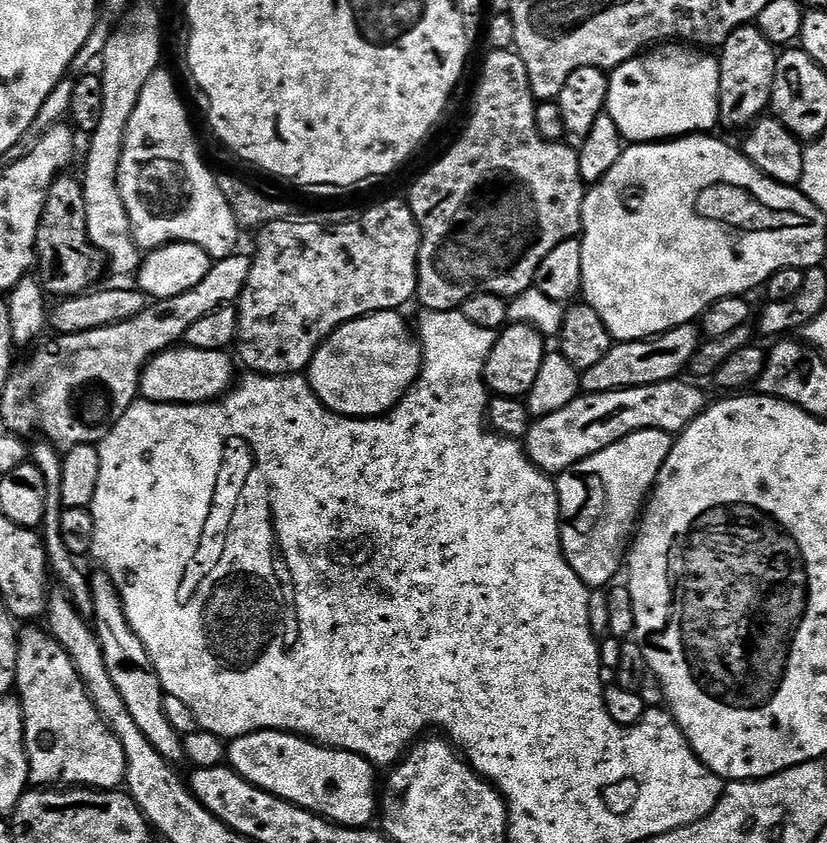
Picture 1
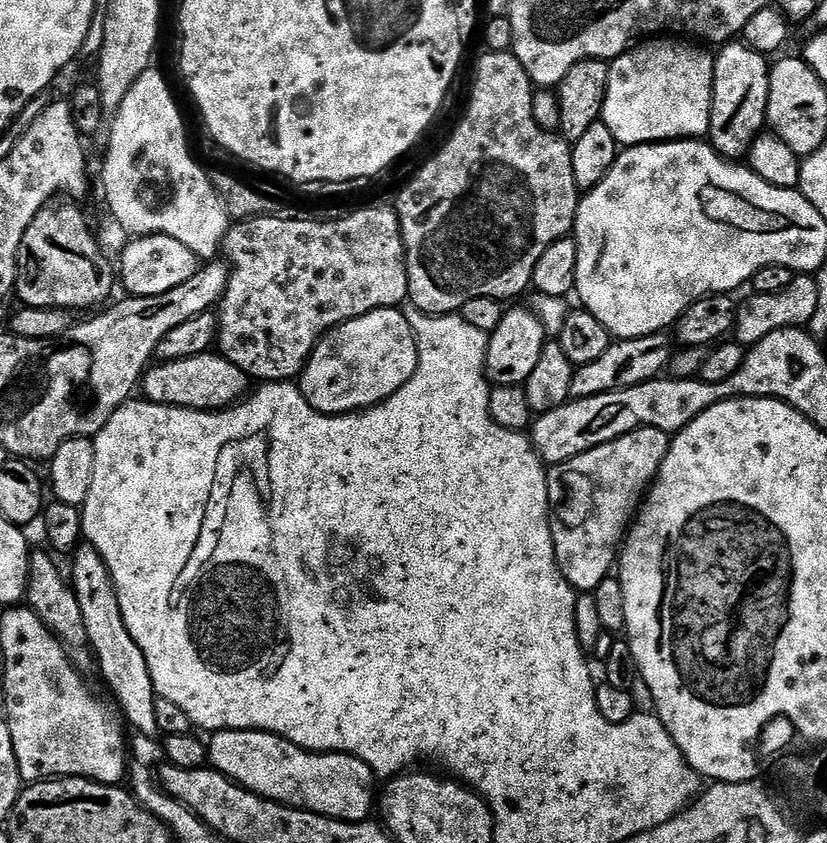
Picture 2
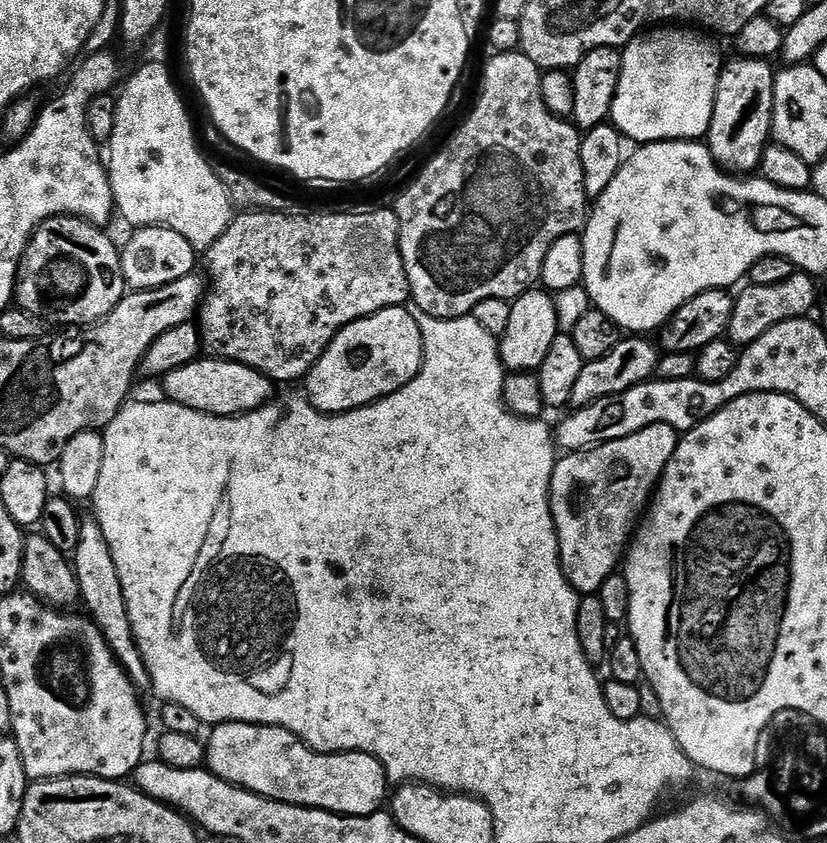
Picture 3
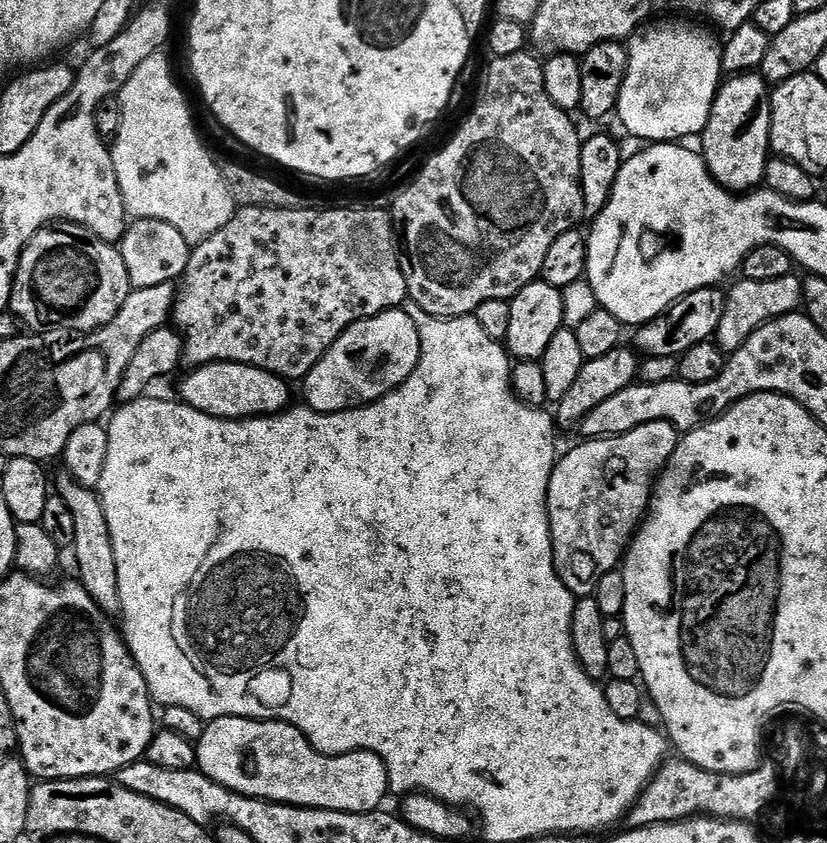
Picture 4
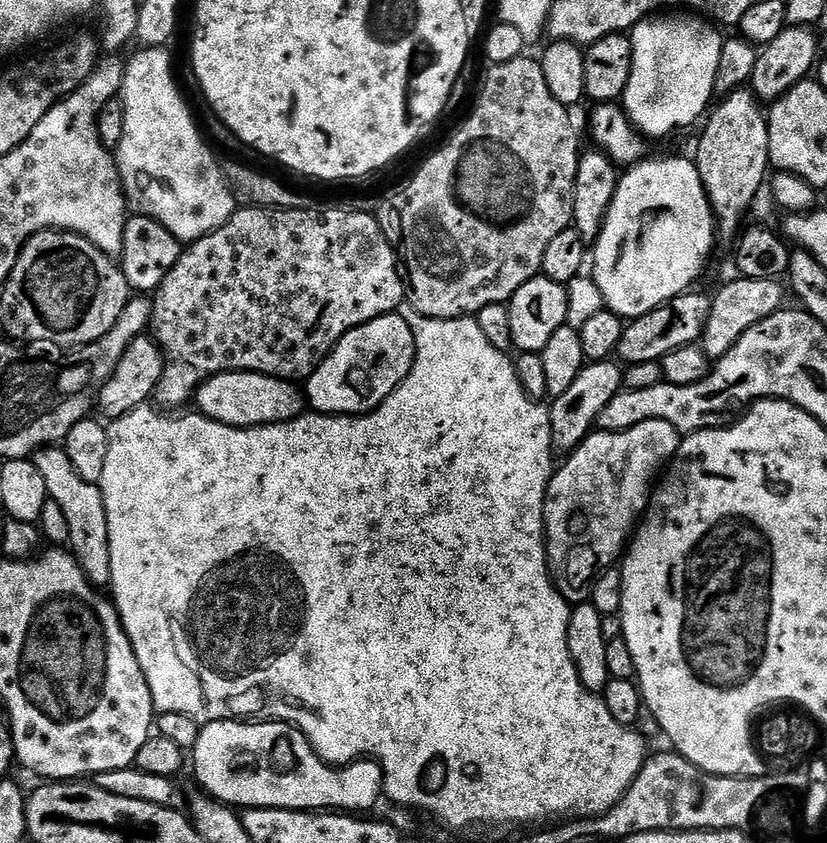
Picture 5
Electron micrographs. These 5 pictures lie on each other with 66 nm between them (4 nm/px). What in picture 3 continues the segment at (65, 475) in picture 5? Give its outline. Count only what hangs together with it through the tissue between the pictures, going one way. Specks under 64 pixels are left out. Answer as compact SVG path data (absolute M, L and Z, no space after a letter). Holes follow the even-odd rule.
M88 518L81 523L78 546L70 563L76 570L80 600L88 607L86 612L92 623L104 636L109 649L120 661L120 667L128 673L128 679L136 686L147 685L148 671L132 634L132 623L128 620L126 600L122 594L122 582L118 578L118 570L114 566L109 547L106 546L106 538L102 538L102 530L96 525L95 519Z

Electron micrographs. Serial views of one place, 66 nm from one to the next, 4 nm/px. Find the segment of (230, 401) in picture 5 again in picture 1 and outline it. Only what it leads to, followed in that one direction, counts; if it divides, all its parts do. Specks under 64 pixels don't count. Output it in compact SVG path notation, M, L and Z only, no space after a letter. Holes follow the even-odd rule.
M173 346L152 357L140 373L139 395L153 404L206 404L215 402L233 387L232 360L227 351Z

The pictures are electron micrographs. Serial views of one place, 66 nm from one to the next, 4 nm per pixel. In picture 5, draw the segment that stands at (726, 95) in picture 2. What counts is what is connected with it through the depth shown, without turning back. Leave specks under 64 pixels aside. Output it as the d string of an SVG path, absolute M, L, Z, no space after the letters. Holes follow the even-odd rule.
M751 90L729 92L719 103L707 113L703 121L704 133L696 144L694 163L708 200L712 203L719 231L735 233L741 227L740 219L747 214L760 187L763 184L765 187L770 176L768 117L756 93Z

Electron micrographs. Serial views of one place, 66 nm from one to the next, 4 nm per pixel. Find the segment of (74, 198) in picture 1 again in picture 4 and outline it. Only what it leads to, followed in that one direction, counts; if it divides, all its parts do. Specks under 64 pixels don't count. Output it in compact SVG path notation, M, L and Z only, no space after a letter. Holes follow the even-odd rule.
M77 224L67 225L64 231L68 232L55 232L56 230L52 226L43 228L24 247L12 283L10 312L25 329L28 327L32 334L96 332L99 328L105 328L118 314L118 310L122 310L126 298L134 291L119 247L116 244L107 244L93 232L88 232Z

